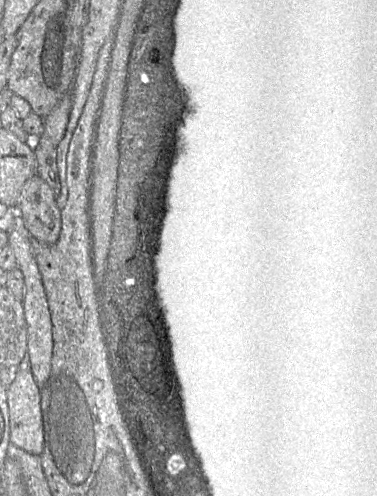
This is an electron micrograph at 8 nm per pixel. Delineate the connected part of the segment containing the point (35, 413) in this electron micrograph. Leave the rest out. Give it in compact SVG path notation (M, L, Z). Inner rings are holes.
M25 355L12 375L12 382L7 387L7 404L10 422L10 443L34 455L41 455L44 447L43 422L40 405L40 390L34 380L30 361Z

